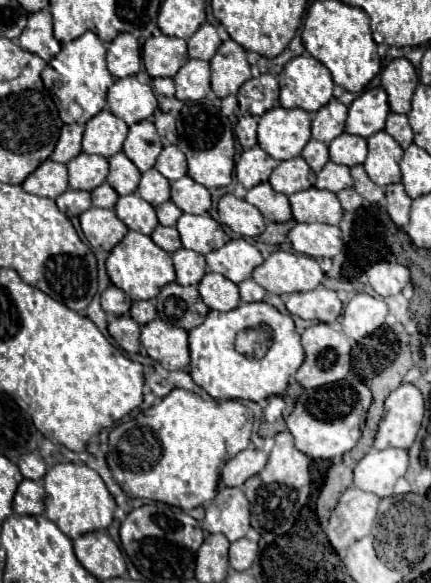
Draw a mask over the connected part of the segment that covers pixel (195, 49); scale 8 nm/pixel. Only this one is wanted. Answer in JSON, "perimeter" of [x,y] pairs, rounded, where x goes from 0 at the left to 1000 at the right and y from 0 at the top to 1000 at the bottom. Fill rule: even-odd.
{"perimeter":[[[473,39],[441,67],[436,67],[436,94],[455,98],[455,101],[473,101],[487,105],[501,91],[501,84],[510,81],[510,63],[497,43]]]}

